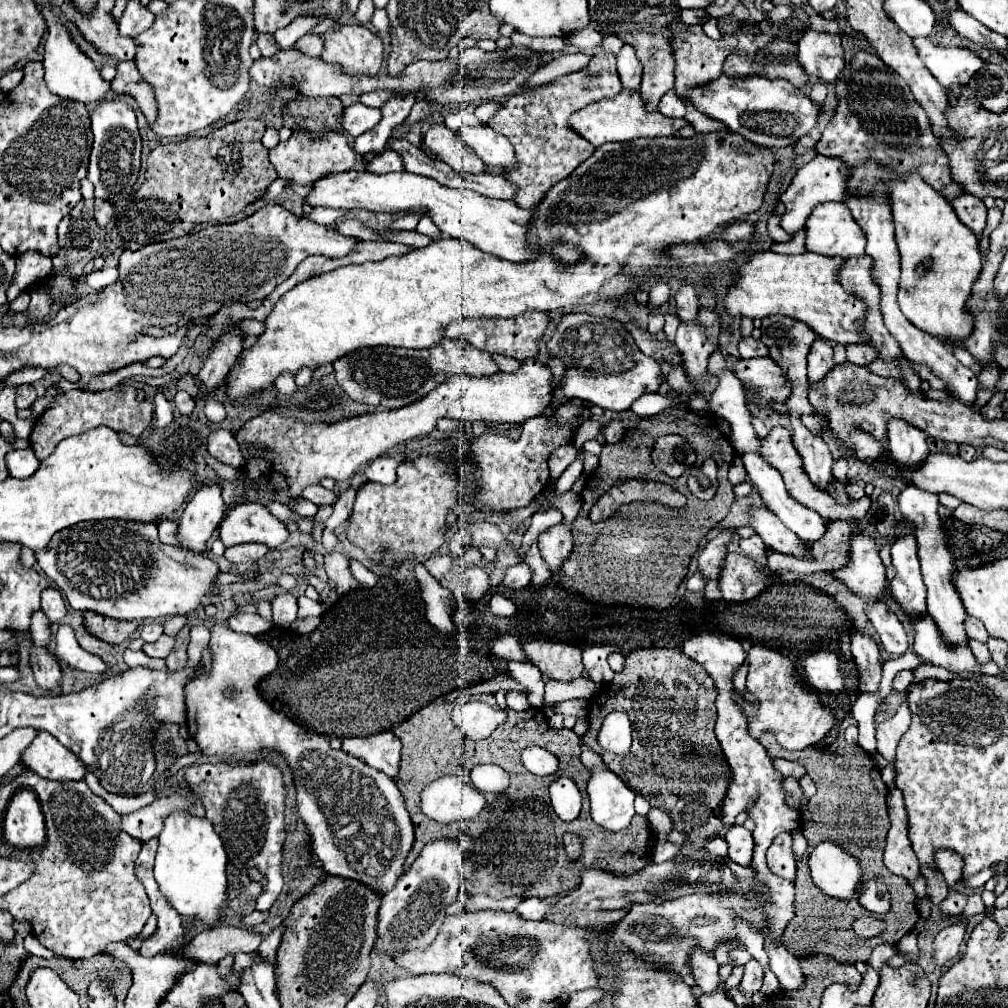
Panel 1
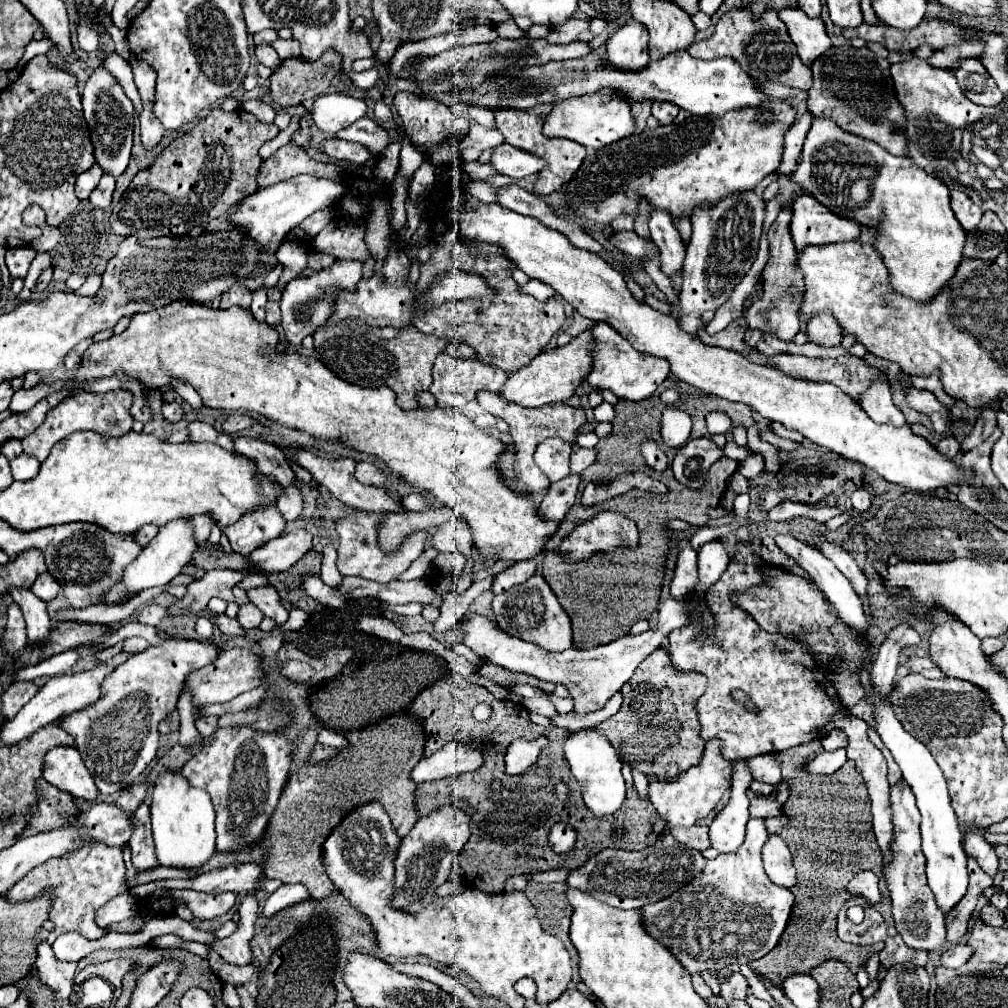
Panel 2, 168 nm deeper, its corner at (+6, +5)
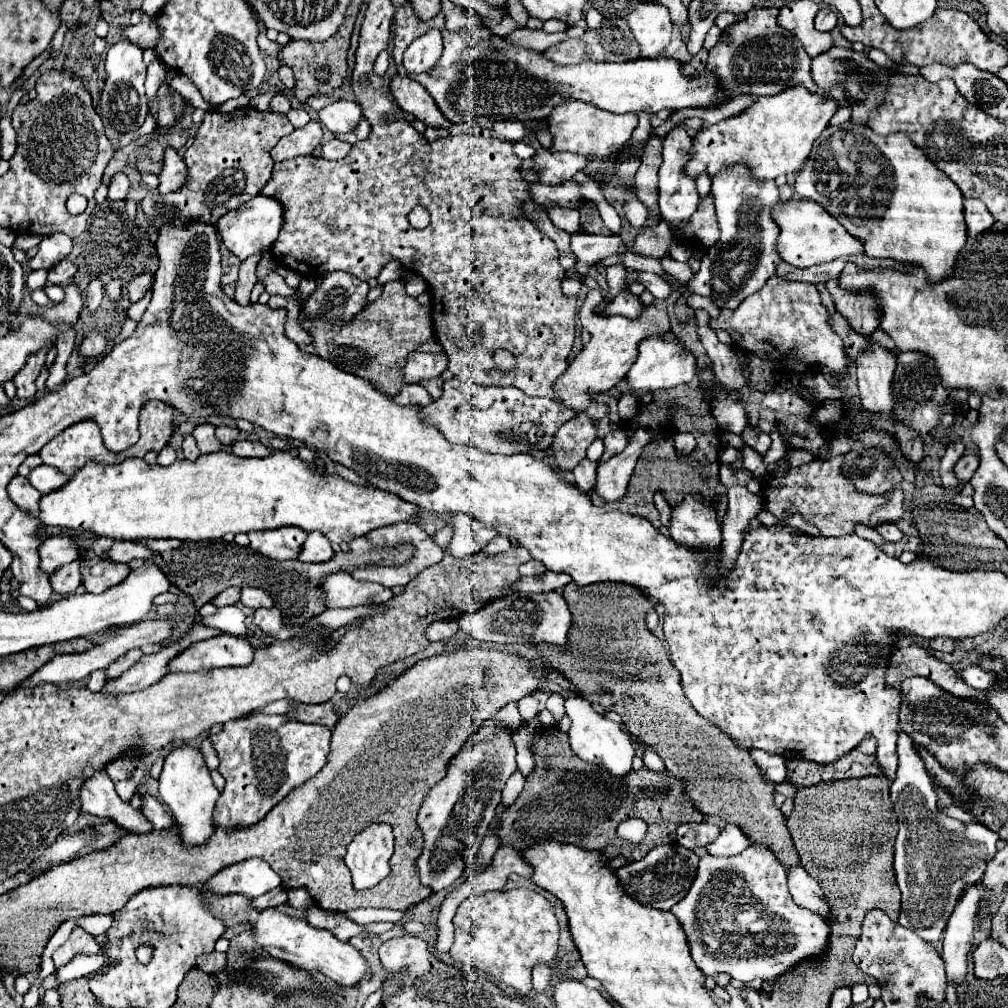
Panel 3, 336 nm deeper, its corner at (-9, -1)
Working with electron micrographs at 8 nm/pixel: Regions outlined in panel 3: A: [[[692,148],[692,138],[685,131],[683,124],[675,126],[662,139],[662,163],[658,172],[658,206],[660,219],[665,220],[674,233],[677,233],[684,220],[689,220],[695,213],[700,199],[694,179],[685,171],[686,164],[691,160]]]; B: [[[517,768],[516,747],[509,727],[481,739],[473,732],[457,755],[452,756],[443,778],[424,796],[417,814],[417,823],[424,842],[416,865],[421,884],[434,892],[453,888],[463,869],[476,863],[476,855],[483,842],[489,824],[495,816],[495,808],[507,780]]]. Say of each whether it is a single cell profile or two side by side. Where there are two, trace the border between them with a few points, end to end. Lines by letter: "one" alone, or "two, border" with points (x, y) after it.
A: one
B: one

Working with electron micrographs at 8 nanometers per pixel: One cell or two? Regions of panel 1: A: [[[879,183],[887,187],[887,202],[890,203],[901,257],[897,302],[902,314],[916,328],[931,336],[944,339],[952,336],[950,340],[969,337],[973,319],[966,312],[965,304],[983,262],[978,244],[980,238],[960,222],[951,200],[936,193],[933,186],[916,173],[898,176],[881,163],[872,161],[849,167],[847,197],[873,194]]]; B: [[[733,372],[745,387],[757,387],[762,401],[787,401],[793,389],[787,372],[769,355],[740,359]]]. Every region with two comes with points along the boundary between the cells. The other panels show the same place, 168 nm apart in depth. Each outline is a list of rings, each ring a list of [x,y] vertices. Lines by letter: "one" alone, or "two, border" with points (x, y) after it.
A: one
B: one

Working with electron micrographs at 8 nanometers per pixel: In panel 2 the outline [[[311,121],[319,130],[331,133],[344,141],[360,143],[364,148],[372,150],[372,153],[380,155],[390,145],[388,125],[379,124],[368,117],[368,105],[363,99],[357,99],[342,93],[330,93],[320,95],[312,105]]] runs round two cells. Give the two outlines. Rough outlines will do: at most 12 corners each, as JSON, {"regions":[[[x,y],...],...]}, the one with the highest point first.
{"regions":[[[342,93],[320,95],[311,121],[335,135],[368,116],[368,105]],[[370,117],[336,134],[380,155],[390,145],[388,125]]]}

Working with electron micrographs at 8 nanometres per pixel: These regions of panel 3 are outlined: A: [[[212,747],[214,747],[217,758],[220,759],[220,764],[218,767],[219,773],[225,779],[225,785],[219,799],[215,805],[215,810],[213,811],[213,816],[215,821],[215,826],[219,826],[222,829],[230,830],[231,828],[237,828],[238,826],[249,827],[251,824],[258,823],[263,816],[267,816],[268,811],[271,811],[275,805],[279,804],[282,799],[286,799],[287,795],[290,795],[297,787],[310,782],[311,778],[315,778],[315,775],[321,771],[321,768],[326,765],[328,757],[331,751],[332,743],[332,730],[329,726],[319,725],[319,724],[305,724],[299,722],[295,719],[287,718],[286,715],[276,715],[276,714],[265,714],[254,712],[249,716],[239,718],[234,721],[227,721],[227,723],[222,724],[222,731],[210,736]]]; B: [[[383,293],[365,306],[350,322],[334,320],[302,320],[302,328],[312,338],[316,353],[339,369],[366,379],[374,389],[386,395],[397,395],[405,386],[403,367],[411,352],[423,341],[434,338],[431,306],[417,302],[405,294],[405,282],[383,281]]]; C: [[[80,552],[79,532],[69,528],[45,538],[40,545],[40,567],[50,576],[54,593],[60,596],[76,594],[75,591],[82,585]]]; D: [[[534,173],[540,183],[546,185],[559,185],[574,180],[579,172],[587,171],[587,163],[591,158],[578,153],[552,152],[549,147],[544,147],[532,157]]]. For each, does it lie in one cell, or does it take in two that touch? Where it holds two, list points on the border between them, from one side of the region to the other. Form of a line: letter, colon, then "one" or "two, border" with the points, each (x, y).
A: one
B: one
C: two, border (77, 559), (75, 558), (62, 564), (49, 575)
D: one

